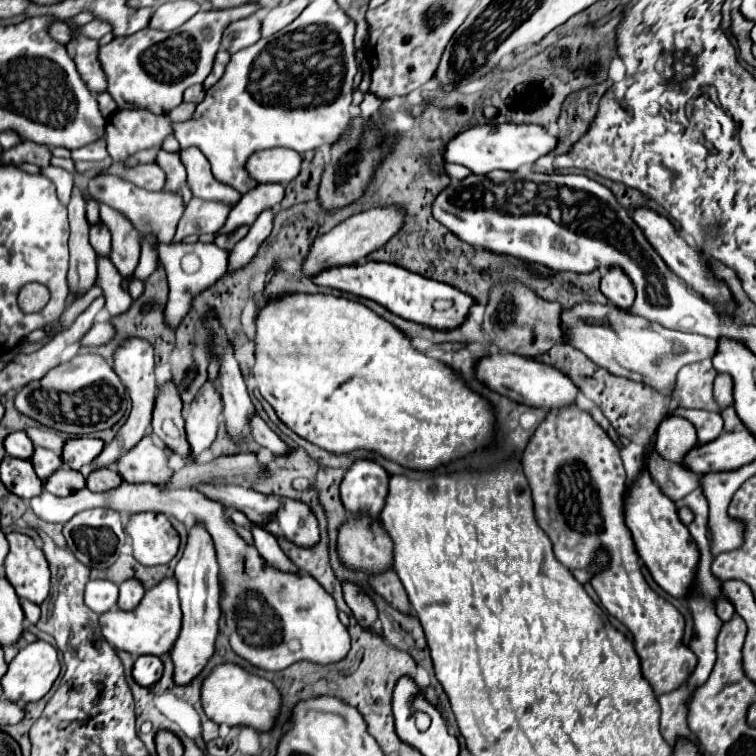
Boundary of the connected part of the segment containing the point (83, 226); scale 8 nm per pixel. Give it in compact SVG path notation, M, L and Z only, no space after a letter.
M80 186L72 188L72 198L68 204L70 218L70 270L68 286L74 294L86 294L96 280L96 252L88 242L90 222L86 218L86 200Z

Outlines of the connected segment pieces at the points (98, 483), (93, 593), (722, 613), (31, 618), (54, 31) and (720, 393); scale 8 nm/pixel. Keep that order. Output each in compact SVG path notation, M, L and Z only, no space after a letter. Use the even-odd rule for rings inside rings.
M100 468L86 478L86 488L92 492L108 492L120 486L122 482L122 476L114 468Z
M88 580L84 590L84 602L96 614L108 612L118 604L118 586L110 580Z
M720 596L716 600L716 614L720 616L722 622L728 622L736 614L736 608L734 608L734 604L726 596Z
M20 600L20 604L22 604L22 610L24 610L24 616L26 616L26 620L30 622L30 624L36 624L38 622L38 618L40 618L40 606L38 604L32 604L30 600Z
M53 22L52 26L50 26L49 34L54 40L58 40L62 46L66 46L66 44L70 44L74 40L76 32L64 22Z
M718 374L714 380L714 396L722 408L732 404L732 378L728 374Z

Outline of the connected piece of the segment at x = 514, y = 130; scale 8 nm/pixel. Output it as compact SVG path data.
M478 124L454 136L444 146L444 162L462 164L472 174L488 174L492 170L516 172L522 164L534 164L540 156L556 146L556 138L544 128L532 124Z

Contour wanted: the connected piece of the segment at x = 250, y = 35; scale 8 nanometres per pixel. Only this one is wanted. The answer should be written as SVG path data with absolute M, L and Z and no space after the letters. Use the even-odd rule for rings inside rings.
M248 16L248 18L236 20L234 24L228 26L228 30L224 30L222 48L232 54L232 52L238 52L240 48L252 46L258 40L260 40L260 22L256 16Z

